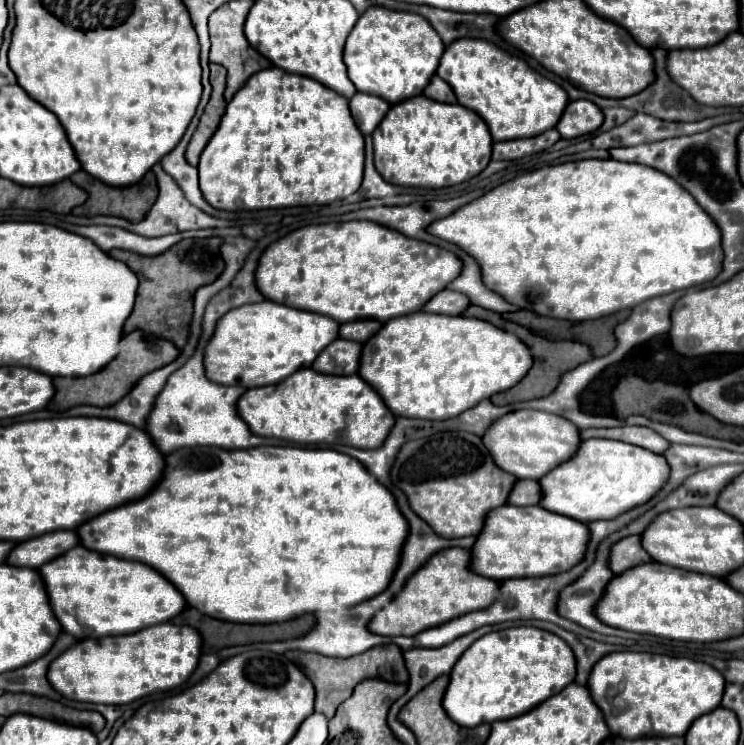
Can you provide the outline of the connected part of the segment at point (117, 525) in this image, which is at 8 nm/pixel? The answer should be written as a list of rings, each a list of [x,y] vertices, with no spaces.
[[[258,446],[248,450],[220,450],[220,448],[184,448],[176,450],[176,454],[166,456],[166,472],[162,482],[140,502],[124,504],[108,514],[96,516],[92,522],[86,522],[78,528],[80,540],[88,550],[100,550],[100,554],[112,554],[126,560],[138,560],[162,576],[166,576],[186,598],[186,602],[198,608],[202,614],[208,614],[218,620],[226,618],[250,618],[250,620],[228,620],[242,624],[278,624],[296,620],[304,614],[316,614],[320,610],[338,610],[356,606],[356,602],[364,602],[382,594],[392,582],[392,570],[396,570],[396,562],[400,562],[400,546],[408,536],[408,522],[404,522],[404,514],[400,514],[394,496],[386,486],[376,482],[360,462],[348,458],[348,454],[328,450],[328,448],[294,448],[294,446]]]

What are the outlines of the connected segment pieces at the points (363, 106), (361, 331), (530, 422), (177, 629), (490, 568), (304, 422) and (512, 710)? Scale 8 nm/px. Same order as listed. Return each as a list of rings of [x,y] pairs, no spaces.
[[[356,92],[350,98],[352,118],[354,118],[354,122],[356,122],[356,126],[360,128],[362,134],[372,134],[374,128],[382,122],[388,108],[390,108],[388,102],[384,102],[382,98],[376,98],[372,94]]]
[[[356,320],[356,322],[346,322],[340,326],[340,338],[354,340],[354,342],[366,342],[380,330],[378,320]]]
[[[518,410],[496,420],[482,436],[482,442],[502,470],[508,470],[518,479],[540,480],[556,466],[572,460],[580,448],[582,438],[578,426],[572,426],[568,418],[538,410]]]
[[[156,624],[128,636],[80,640],[48,668],[48,680],[62,696],[94,704],[130,704],[184,684],[198,666],[202,638],[192,626]]]
[[[500,506],[488,514],[484,522],[484,530],[480,532],[474,548],[472,548],[472,570],[486,578],[504,582],[510,578],[528,578],[528,576],[544,576],[544,574],[560,574],[560,570],[570,570],[576,562],[582,562],[590,542],[590,528],[584,522],[574,518],[550,512],[542,506]]]
[[[312,368],[298,370],[284,382],[246,390],[238,400],[238,412],[250,430],[264,438],[272,436],[302,444],[348,444],[366,450],[380,446],[388,438],[392,422],[396,422],[382,396],[358,374],[332,376]]]
[[[518,626],[478,638],[454,664],[442,698],[446,714],[460,726],[476,728],[484,722],[516,718],[564,690],[576,676],[570,646],[546,630]]]

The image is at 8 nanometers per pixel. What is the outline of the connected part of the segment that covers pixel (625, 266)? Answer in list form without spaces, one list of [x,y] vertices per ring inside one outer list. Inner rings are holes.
[[[614,158],[578,160],[578,162],[558,164],[558,166],[544,166],[540,170],[528,172],[524,176],[518,176],[510,182],[500,184],[498,188],[490,190],[488,194],[462,206],[454,214],[432,222],[428,226],[428,232],[442,240],[458,244],[464,252],[474,256],[482,268],[484,284],[490,290],[498,292],[504,300],[508,300],[524,310],[534,310],[540,316],[562,318],[562,320],[572,320],[572,322],[602,318],[602,316],[614,314],[618,310],[634,308],[648,298],[710,282],[716,278],[716,274],[720,274],[720,258],[724,258],[724,254],[720,254],[720,230],[716,230],[716,224],[712,222],[712,218],[708,218],[708,214],[704,214],[704,210],[700,210],[700,204],[690,194],[686,194],[686,190],[678,182],[672,182],[672,178],[668,178],[668,174],[660,174],[660,170],[652,170],[650,166],[618,162]]]

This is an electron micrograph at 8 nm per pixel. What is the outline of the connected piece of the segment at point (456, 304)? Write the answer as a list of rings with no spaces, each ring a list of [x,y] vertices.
[[[442,290],[432,298],[432,302],[424,304],[424,310],[434,314],[460,316],[468,306],[470,306],[470,298],[466,294],[460,294],[454,290]]]

